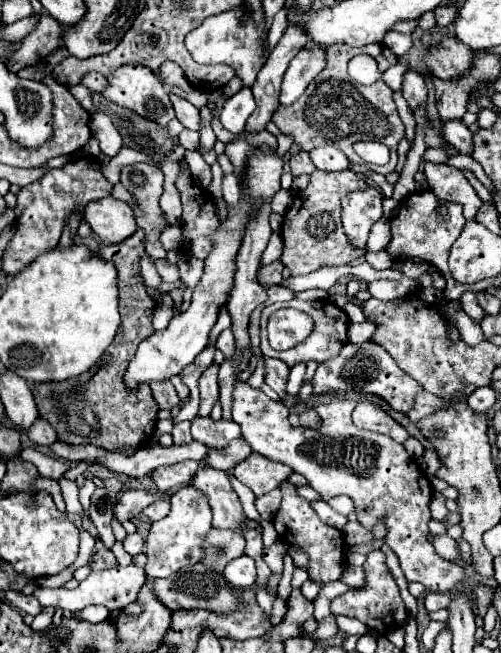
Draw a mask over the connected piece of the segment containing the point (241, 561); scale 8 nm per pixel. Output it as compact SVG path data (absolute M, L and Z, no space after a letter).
M241 556L233 562L229 562L229 566L225 568L225 580L233 586L253 586L257 580L257 572L255 572L255 562L249 556Z

